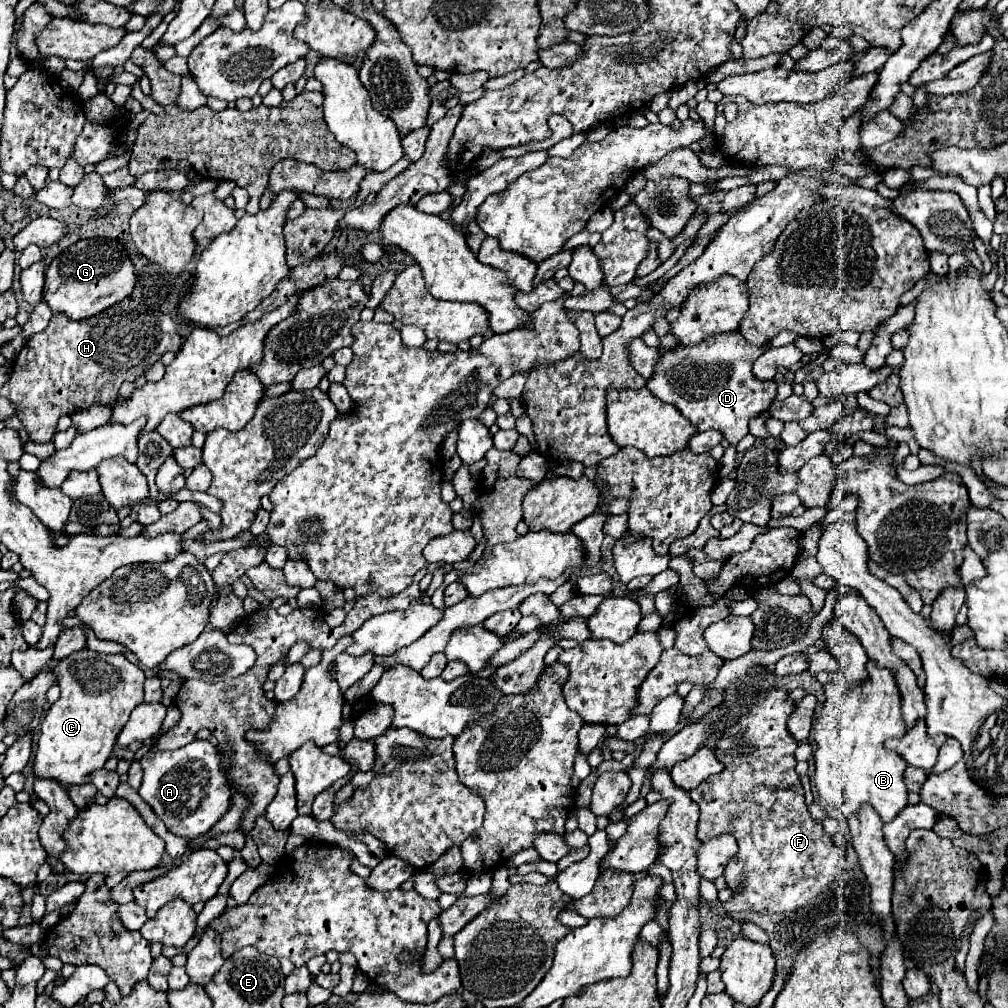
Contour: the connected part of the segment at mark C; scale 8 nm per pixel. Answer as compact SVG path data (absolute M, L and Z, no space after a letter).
M80 649L56 663L60 699L50 705L34 759L36 777L52 777L68 785L82 785L84 777L104 767L114 749L116 735L128 721L132 709L144 701L144 671L124 655L106 655Z

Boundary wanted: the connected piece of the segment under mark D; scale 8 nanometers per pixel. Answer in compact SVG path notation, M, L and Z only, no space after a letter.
M740 331L728 333L728 335L714 335L704 345L696 345L696 347L678 345L672 351L662 351L660 353L660 367L656 367L656 375L652 379L648 379L646 387L660 401L676 405L680 409L680 413L698 431L716 429L724 435L724 439L730 441L730 445L736 445L748 433L748 421L752 417L758 417L760 413L764 413L776 397L776 387L778 385L774 381L758 381L752 375L754 359L760 357L760 353L764 353L764 349L768 349L768 347L770 345L758 349L758 347L752 347L752 345L744 343L744 337L740 335Z

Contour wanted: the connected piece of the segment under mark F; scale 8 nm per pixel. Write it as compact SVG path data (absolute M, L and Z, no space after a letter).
M772 689L762 697L756 697L748 711L740 717L738 723L724 727L720 741L716 743L716 757L724 763L724 771L708 777L696 789L690 791L690 797L700 807L698 821L698 839L718 837L732 833L738 841L738 853L728 863L724 879L730 889L736 889L740 879L744 879L744 889L734 899L724 903L726 911L758 911L758 913L790 913L812 903L842 871L844 853L838 849L830 835L824 833L822 825L810 819L808 807L804 803L804 789L800 777L796 775L794 751L798 741L788 731L788 717L794 711L794 703L788 699L788 693L782 689Z

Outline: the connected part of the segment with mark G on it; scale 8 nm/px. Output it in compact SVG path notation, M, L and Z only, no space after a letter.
M82 239L52 259L42 297L54 313L64 313L68 319L88 319L114 303L128 297L134 289L136 273L124 247L110 239Z

